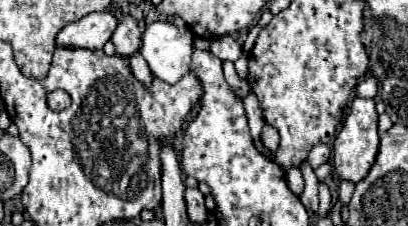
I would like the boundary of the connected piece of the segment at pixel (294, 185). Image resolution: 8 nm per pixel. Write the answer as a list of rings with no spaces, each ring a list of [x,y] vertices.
[[[291,168],[291,170],[287,172],[285,178],[287,178],[287,186],[289,186],[289,190],[291,190],[295,196],[301,196],[301,194],[303,194],[303,186],[305,186],[301,172],[299,172],[297,168]]]

